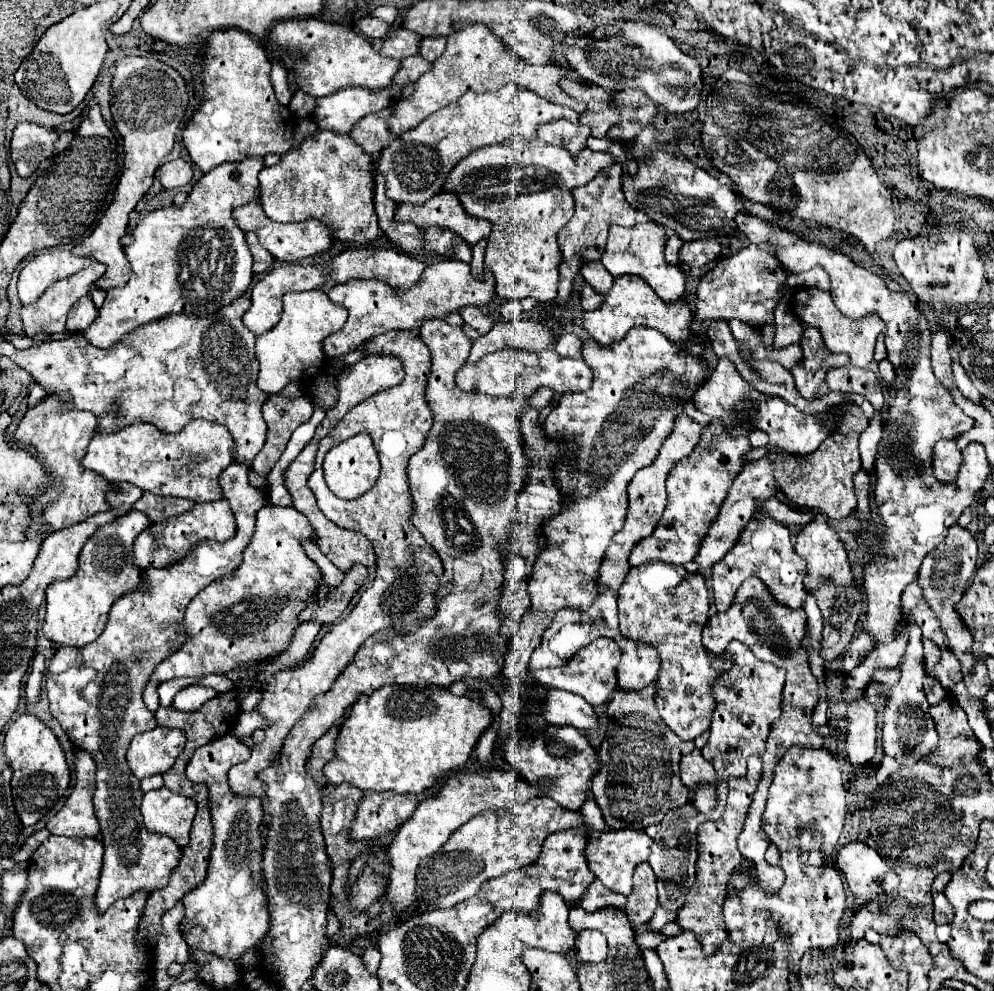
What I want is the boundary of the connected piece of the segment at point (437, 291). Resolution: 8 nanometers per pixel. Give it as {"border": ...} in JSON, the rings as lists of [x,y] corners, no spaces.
{"border":[[[437,260],[425,266],[423,276],[409,290],[395,290],[383,280],[349,280],[345,284],[335,284],[327,296],[331,302],[343,304],[349,312],[345,326],[339,332],[327,336],[323,342],[327,358],[339,358],[353,352],[371,336],[379,336],[389,330],[419,330],[425,320],[445,318],[447,314],[469,304],[489,304],[495,296],[495,286],[491,270],[485,270],[483,280],[475,280],[469,274],[469,264],[461,260]]]}

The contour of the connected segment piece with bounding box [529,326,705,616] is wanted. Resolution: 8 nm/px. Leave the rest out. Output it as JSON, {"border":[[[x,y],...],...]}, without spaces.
{"border":[[[645,326],[633,328],[623,340],[611,346],[601,346],[595,340],[583,342],[583,360],[593,370],[591,390],[581,394],[563,394],[543,424],[543,432],[549,436],[575,436],[579,440],[579,468],[573,470],[567,464],[559,464],[553,470],[553,476],[557,478],[559,488],[569,496],[569,502],[557,518],[543,524],[547,544],[533,568],[529,582],[531,608],[543,610],[547,616],[553,616],[563,608],[587,610],[591,606],[591,600],[595,600],[599,566],[603,562],[607,544],[625,522],[627,484],[639,468],[649,466],[655,460],[661,442],[673,432],[675,416],[683,414],[683,404],[691,402],[697,388],[701,388],[705,382],[705,346],[701,338],[693,338],[687,346],[675,348],[661,332]]]}

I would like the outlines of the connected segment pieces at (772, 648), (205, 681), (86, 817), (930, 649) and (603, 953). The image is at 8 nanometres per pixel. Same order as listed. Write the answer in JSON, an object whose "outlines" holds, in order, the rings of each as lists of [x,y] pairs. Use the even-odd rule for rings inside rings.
{"outlines":[[[[763,584],[759,590],[743,588],[743,590],[737,590],[735,600],[727,612],[713,614],[707,620],[707,624],[703,628],[703,644],[707,650],[719,654],[727,648],[727,644],[731,640],[739,640],[747,648],[751,648],[759,660],[771,662],[777,668],[787,670],[787,680],[785,680],[787,708],[791,708],[791,704],[799,704],[799,700],[803,700],[803,696],[807,696],[807,692],[799,692],[799,684],[817,684],[807,658],[803,658],[803,662],[801,662],[801,658],[789,656],[789,654],[803,650],[805,620],[807,620],[807,616],[803,612],[803,608],[793,610],[793,608],[783,608],[781,604],[775,604],[775,598],[771,596],[771,592],[767,592],[767,588],[763,588]]],[[[211,674],[211,676],[203,676],[201,680],[199,680],[199,684],[201,686],[209,686],[209,688],[213,688],[217,694],[223,694],[223,692],[229,692],[235,684],[227,678],[227,676],[223,676],[223,674]]],[[[77,750],[75,754],[75,786],[65,806],[47,822],[47,830],[57,836],[97,838],[99,822],[93,812],[95,792],[95,762],[89,752]]],[[[923,638],[923,648],[925,648],[925,668],[927,668],[927,674],[933,676],[935,664],[939,662],[939,646],[933,644],[931,640]]],[[[585,929],[575,941],[576,955],[581,962],[598,963],[607,958],[607,940],[601,932]]]]}

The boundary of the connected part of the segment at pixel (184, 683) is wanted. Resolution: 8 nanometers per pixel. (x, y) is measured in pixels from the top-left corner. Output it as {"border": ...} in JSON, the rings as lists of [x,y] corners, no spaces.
{"border":[[[192,677],[174,678],[162,682],[158,686],[160,705],[165,707],[172,705],[175,695],[180,690],[196,683],[197,679]]]}

